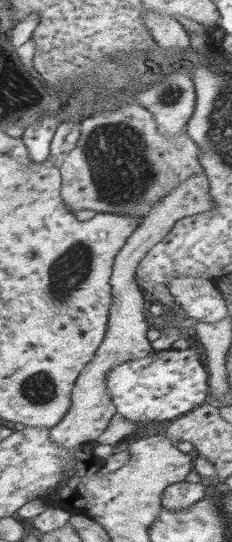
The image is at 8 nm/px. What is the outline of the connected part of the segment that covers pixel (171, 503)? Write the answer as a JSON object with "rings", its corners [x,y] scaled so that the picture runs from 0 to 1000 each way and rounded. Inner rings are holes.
{"rings":[[[884,886],[845,891],[802,887],[741,891],[707,902],[694,937],[759,943],[832,932],[897,911],[905,895]]]}

